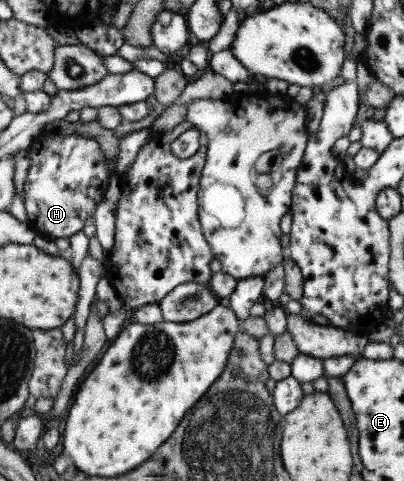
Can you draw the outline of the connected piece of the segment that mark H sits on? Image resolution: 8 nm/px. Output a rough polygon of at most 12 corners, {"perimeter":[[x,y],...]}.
{"perimeter":[[156,132],[119,143],[115,168],[98,139],[42,140],[24,184],[39,234],[86,228],[112,177],[123,178]]}

